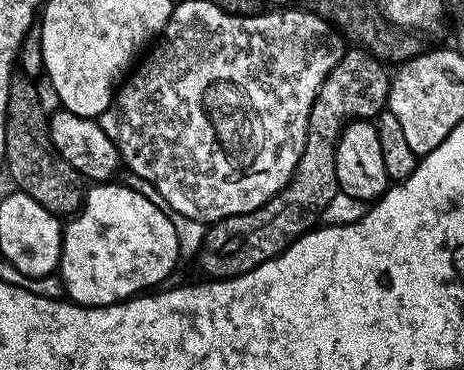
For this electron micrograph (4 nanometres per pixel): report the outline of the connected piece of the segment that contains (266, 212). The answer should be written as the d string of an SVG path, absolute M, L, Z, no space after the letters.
M356 46L350 47L346 51L339 63L331 70L331 74L327 74L327 78L311 106L303 154L299 158L297 169L293 171L292 178L286 182L285 188L275 193L262 208L256 208L238 216L228 216L208 225L199 253L201 268L206 272L204 274L206 277L214 280L229 280L232 276L250 272L255 266L278 256L283 249L291 246L291 242L298 240L302 232L308 232L320 221L324 208L339 191L335 174L337 137L340 136L342 128L348 121L369 120L376 117L377 113L386 107L390 83L391 76L386 65L376 60L371 53Z

